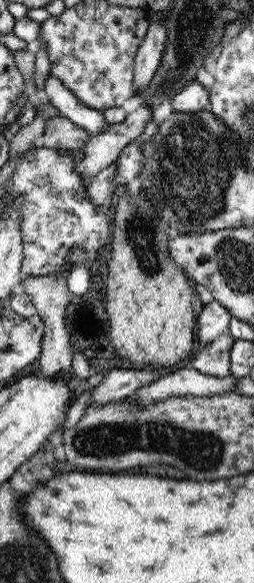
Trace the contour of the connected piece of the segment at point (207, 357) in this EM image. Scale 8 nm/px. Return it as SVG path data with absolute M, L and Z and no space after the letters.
M228 331L217 335L193 354L191 366L203 374L224 377L230 374L231 348L236 338Z

